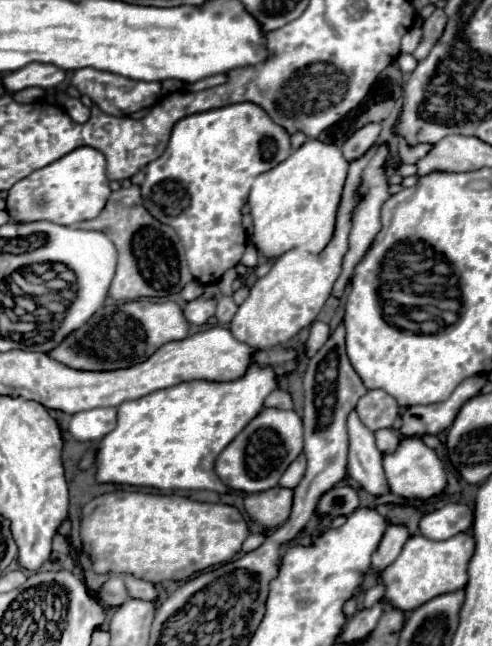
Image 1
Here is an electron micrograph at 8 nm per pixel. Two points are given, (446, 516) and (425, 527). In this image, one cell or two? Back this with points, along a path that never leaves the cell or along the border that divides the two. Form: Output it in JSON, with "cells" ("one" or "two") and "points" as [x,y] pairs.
{"cells":"one","points":[[428,523]]}

